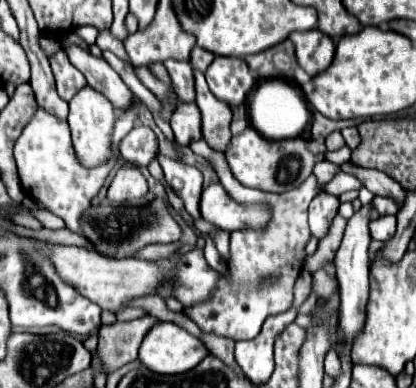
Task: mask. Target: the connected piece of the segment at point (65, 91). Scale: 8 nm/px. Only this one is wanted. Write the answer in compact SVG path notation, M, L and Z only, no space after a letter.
M57 49L57 53L49 57L49 63L57 79L57 93L61 99L69 101L77 91L81 91L87 85L85 77L71 65L65 49Z

